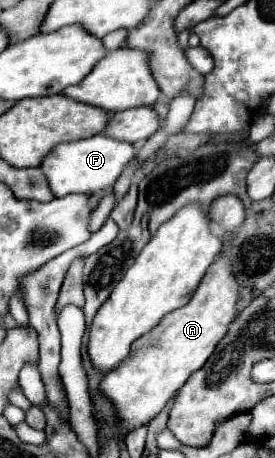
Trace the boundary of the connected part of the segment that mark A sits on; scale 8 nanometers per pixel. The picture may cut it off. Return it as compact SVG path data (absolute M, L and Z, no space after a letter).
M222 255L214 261L214 265L210 265L192 299L174 313L168 313L150 333L146 333L146 337L140 337L132 345L130 361L110 371L112 397L104 397L114 407L120 435L148 425L166 407L168 399L176 395L178 389L174 387L174 383L166 385L162 383L162 377L166 377L166 381L186 381L206 363L206 359L214 353L218 341L226 335L230 319L238 315L236 297L238 283L234 281L234 273L230 273L230 259Z

